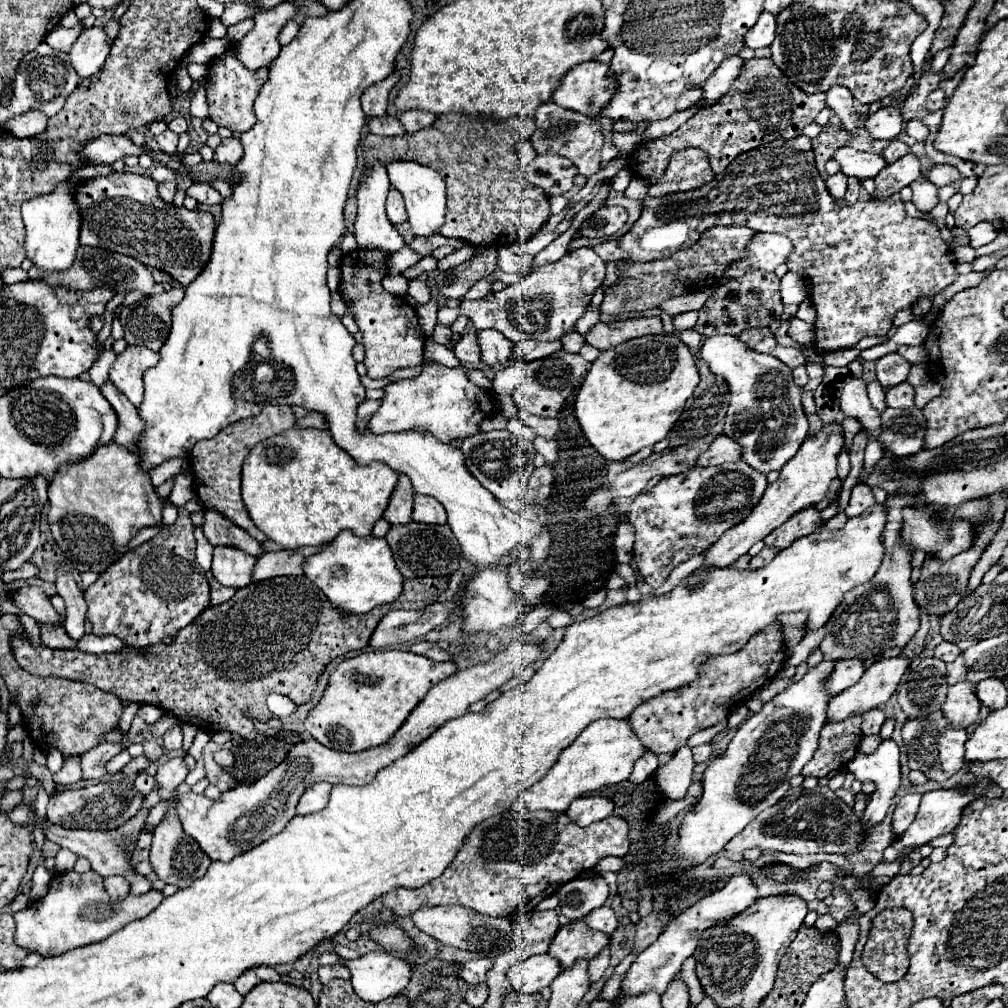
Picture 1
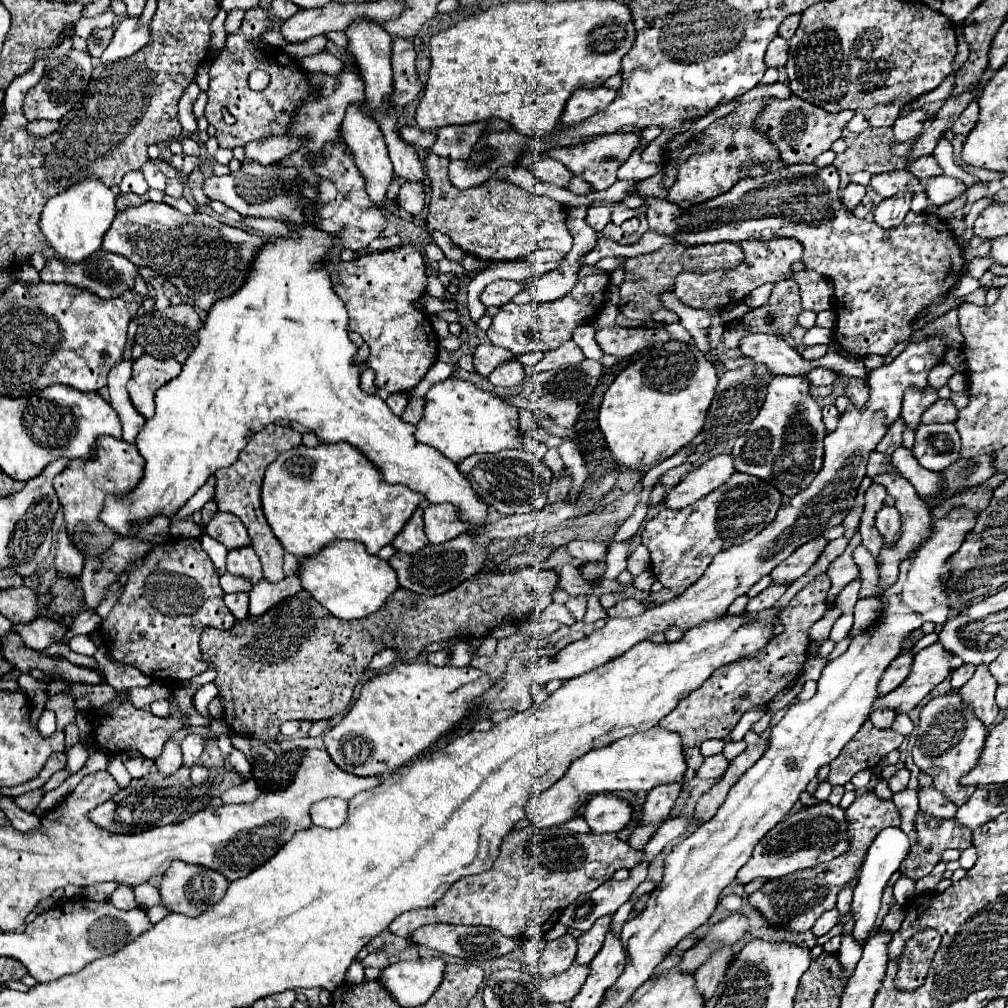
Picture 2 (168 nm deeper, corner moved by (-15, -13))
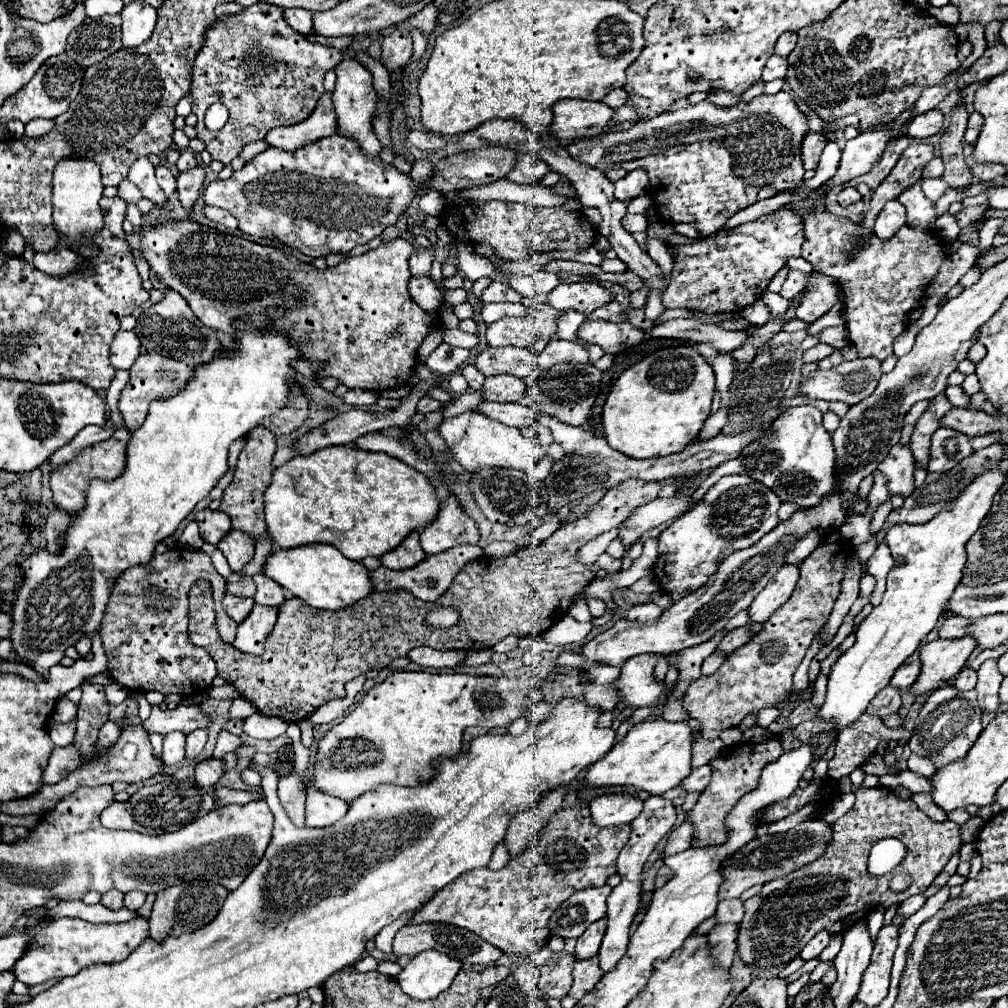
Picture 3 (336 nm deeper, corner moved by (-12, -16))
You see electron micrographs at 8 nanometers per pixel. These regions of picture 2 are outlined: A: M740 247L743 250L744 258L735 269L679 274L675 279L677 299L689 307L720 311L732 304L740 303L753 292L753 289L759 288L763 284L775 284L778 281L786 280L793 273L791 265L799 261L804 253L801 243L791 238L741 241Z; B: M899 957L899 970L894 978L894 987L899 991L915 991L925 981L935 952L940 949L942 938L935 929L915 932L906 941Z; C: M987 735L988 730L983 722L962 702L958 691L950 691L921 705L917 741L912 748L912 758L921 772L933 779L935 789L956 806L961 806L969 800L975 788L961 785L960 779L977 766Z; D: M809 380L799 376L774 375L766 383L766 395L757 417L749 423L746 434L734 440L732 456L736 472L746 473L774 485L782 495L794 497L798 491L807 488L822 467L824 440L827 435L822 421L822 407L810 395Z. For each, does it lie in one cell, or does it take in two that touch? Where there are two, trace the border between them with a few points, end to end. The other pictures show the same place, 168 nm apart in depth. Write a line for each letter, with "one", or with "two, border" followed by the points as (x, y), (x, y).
A: one
B: one
C: one
D: one

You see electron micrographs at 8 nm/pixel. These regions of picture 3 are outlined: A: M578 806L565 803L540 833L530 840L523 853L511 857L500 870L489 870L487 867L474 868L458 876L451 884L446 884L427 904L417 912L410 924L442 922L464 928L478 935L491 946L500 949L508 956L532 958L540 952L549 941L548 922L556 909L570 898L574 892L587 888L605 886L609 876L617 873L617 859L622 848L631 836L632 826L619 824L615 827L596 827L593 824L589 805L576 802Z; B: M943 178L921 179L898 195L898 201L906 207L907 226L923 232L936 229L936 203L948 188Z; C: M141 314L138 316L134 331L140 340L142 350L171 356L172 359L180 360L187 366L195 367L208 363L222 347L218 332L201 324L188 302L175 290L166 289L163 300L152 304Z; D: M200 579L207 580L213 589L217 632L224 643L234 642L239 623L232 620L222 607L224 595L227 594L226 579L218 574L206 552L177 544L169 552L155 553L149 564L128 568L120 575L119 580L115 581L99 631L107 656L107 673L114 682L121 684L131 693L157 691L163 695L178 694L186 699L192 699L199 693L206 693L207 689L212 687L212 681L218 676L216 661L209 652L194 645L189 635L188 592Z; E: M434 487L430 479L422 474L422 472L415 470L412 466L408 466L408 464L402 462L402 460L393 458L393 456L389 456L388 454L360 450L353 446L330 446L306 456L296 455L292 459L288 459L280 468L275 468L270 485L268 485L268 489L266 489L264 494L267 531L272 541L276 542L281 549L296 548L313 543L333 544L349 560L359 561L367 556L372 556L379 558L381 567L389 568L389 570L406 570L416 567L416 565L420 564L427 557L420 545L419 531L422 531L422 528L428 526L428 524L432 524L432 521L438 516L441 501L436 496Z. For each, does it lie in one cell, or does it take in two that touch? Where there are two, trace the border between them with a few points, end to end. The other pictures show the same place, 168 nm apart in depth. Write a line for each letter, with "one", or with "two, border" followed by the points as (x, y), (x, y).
A: one
B: two, border (921, 181), (921, 191), (934, 203)
C: one
D: one
E: two, border (418, 531), (414, 529), (395, 548), (386, 552), (379, 559)

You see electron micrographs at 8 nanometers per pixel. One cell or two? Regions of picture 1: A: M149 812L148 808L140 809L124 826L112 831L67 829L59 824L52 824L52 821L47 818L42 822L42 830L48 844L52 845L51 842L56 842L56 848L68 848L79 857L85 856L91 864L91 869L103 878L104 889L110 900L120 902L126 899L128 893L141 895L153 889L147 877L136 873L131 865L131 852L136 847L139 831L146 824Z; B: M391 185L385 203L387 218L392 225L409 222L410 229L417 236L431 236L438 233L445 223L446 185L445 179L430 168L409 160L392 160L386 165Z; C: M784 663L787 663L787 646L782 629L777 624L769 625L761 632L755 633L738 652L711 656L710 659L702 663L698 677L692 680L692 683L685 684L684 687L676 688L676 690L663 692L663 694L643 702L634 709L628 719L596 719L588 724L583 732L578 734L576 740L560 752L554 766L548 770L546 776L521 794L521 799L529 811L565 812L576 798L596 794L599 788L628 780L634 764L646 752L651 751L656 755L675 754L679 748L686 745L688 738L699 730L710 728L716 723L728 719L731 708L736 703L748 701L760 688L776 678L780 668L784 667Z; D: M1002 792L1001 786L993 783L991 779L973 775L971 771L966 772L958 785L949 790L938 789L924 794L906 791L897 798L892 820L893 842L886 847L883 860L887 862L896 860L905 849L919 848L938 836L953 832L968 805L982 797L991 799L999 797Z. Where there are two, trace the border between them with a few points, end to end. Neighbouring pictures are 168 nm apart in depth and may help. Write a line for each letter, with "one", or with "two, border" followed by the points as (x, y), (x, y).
A: two, border (103, 878), (115, 874), (121, 875), (129, 881), (132, 891)
B: two, border (391, 187), (393, 186), (403, 198), (407, 220)
C: two, border (627, 719), (633, 731), (649, 750)
D: two, border (923, 794), (913, 821), (901, 835), (893, 840)

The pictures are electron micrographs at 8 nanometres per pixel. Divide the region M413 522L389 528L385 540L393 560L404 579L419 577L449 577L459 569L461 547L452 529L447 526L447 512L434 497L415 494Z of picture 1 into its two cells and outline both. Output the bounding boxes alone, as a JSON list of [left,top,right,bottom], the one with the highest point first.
[[413,494,447,525],[385,522,461,579]]

